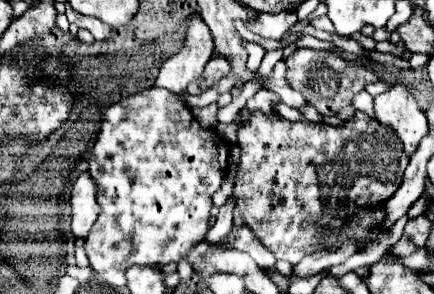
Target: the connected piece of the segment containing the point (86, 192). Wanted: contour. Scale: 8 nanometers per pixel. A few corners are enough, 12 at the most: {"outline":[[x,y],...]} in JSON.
{"outline":[[89,172],[73,184],[73,234],[93,228],[101,206]]}

